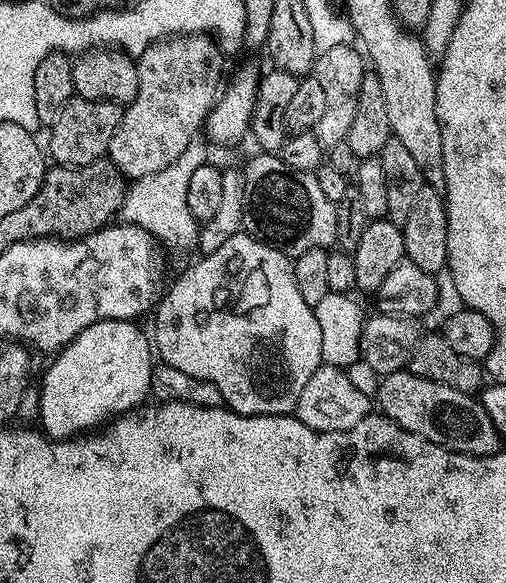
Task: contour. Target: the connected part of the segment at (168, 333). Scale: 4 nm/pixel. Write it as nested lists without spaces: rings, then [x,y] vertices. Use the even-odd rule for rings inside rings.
[[[244,231],[236,233],[235,235],[231,235],[231,239],[227,239],[227,243],[223,243],[223,247],[219,247],[219,251],[215,251],[214,253],[204,254],[200,258],[202,261],[197,261],[194,263],[190,269],[185,269],[181,274],[178,275],[177,278],[173,281],[173,286],[170,287],[169,290],[166,291],[165,294],[160,294],[159,300],[155,305],[155,314],[157,313],[157,318],[153,321],[153,329],[151,328],[151,337],[155,342],[155,353],[158,358],[164,364],[170,365],[171,367],[177,368],[179,371],[183,371],[186,375],[195,375],[195,379],[203,379],[207,383],[215,383],[215,387],[219,387],[219,395],[221,396],[222,402],[228,408],[232,409],[234,413],[242,413],[243,415],[247,415],[248,417],[258,417],[259,415],[289,415],[296,410],[297,404],[299,403],[299,394],[303,392],[304,385],[307,384],[307,379],[311,379],[311,375],[315,375],[315,371],[318,367],[323,363],[321,352],[323,351],[323,336],[322,332],[319,329],[319,322],[316,319],[316,315],[314,313],[314,306],[308,305],[307,303],[303,303],[303,295],[299,295],[299,287],[296,283],[296,275],[294,273],[294,262],[290,260],[290,258],[286,257],[285,254],[280,253],[276,247],[273,245],[269,245],[265,241],[261,241],[257,237],[252,237],[249,233]]]

